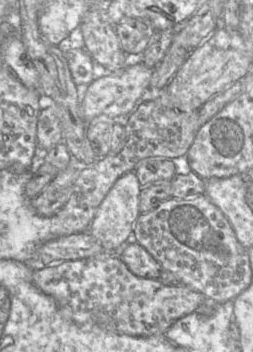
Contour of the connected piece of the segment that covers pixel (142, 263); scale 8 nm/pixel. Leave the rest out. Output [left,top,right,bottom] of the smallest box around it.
[116,240,162,279]

